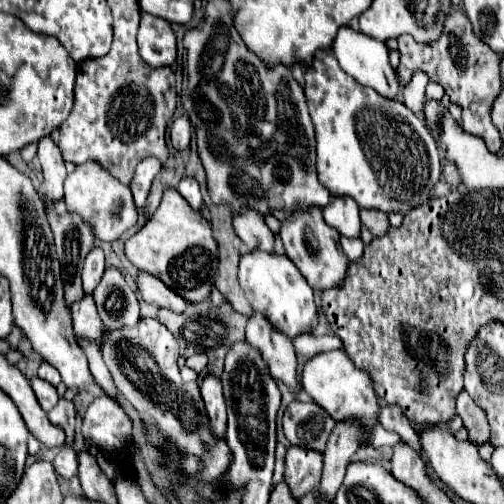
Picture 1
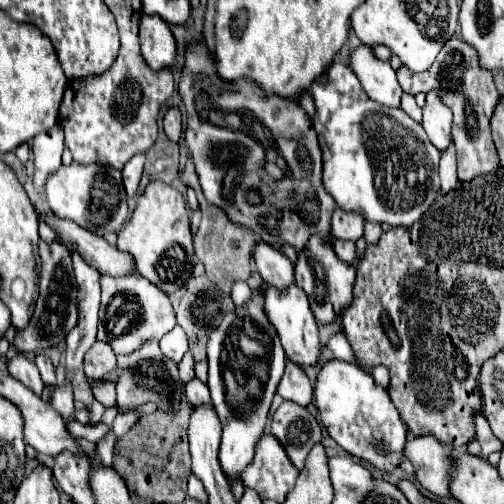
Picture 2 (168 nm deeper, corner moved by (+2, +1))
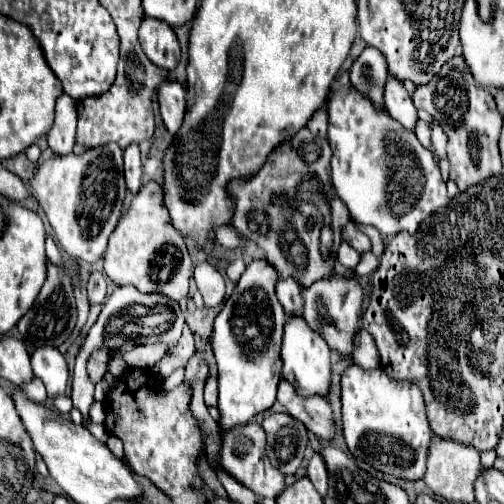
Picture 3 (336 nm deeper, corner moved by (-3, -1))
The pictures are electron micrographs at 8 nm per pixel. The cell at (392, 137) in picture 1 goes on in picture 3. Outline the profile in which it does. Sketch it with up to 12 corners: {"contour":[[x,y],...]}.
{"contour":[[354,86],[326,102],[356,222],[412,234],[446,204],[434,154]]}

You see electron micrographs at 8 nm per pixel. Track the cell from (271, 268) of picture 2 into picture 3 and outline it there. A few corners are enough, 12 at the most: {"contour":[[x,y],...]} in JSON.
{"contour":[[278,278],[276,296],[288,316],[302,316],[296,278]]}

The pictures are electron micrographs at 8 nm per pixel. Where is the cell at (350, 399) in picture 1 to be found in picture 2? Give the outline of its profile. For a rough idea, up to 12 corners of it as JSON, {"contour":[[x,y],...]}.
{"contour":[[327,362],[315,404],[345,452],[383,472],[409,432],[389,392]]}

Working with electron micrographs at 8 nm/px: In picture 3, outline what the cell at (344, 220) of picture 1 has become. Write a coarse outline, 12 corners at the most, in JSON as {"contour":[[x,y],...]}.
{"contour":[[354,220],[342,228],[342,238],[358,252],[370,250],[368,236]]}

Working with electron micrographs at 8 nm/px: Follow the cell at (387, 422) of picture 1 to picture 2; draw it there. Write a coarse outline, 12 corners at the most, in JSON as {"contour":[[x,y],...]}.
{"contour":[[433,436],[405,452],[423,488],[451,498],[451,450]]}

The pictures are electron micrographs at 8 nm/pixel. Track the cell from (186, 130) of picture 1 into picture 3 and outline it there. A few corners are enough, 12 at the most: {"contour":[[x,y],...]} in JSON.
{"contour":[[178,82],[160,86],[162,120],[176,136],[186,114],[186,96]]}

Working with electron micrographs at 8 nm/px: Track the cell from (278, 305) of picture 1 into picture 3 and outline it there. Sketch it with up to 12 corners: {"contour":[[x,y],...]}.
{"contour":[[304,318],[284,326],[282,376],[326,396],[330,348]]}

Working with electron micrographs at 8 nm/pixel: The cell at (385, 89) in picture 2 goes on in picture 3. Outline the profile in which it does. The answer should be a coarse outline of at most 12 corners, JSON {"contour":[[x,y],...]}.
{"contour":[[388,76],[384,106],[404,128],[414,130],[410,94],[398,78]]}

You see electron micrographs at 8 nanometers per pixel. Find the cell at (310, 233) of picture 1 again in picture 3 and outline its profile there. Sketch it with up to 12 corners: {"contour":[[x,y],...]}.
{"contour":[[356,274],[302,288],[304,320],[350,354],[364,292]]}

